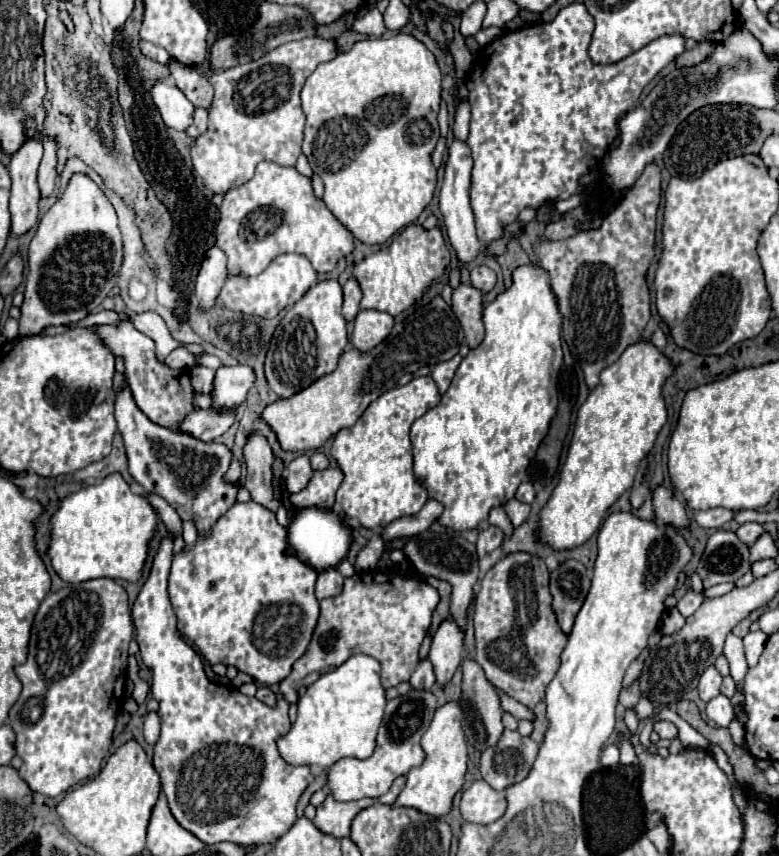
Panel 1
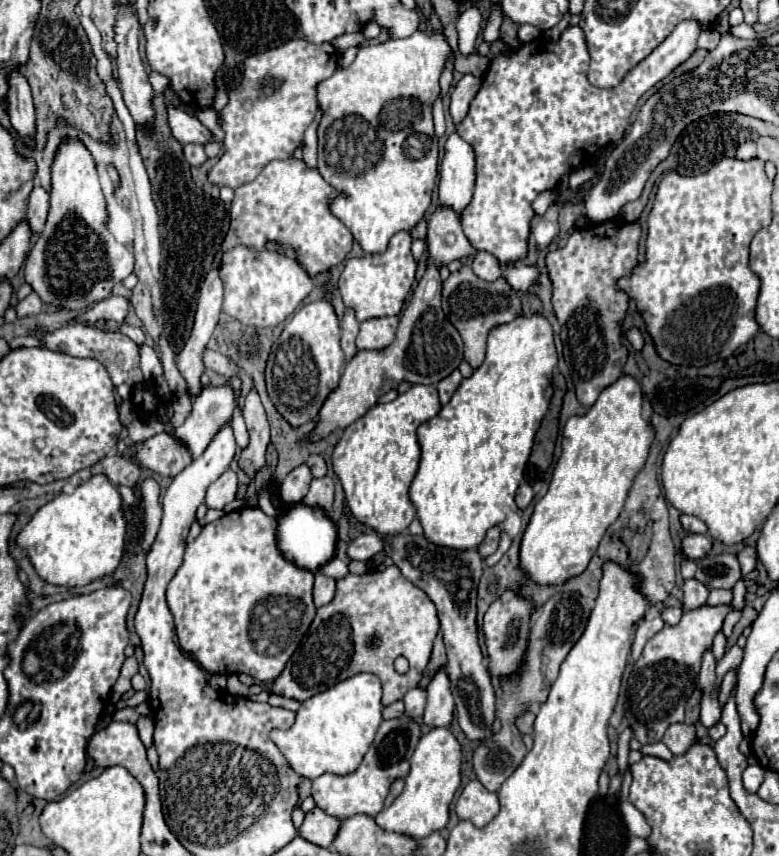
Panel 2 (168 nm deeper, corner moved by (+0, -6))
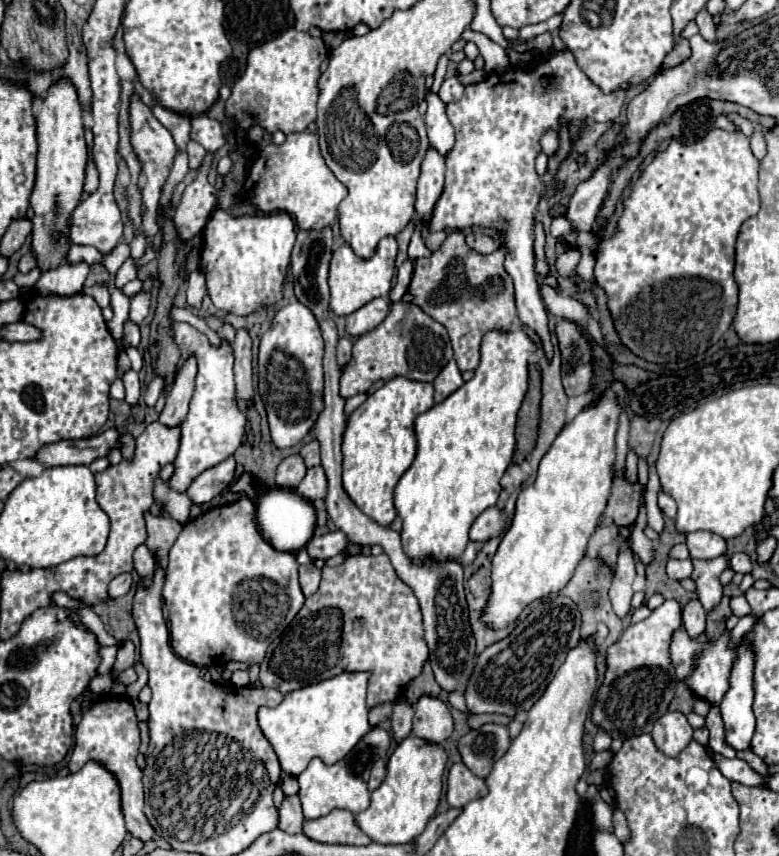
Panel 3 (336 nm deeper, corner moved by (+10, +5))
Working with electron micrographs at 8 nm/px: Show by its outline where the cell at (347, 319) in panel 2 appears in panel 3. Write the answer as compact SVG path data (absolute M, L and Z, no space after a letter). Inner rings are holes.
M340 339L336 353L338 353L338 365L340 365L340 369L344 369L352 359L352 341L350 339Z

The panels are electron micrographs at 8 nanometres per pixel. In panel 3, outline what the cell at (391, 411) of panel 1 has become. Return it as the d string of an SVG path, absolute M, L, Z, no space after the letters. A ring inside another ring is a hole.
M394 377L370 395L350 417L344 431L344 489L356 507L378 525L390 525L396 517L394 487L408 471L416 455L414 419L434 405L434 387L430 383Z

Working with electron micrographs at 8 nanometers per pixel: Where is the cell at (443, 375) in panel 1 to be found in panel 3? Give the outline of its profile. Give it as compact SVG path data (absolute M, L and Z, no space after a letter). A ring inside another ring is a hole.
M450 361L442 371L440 375L434 379L434 389L436 389L436 403L442 403L448 395L452 395L456 389L460 389L464 385L464 379L462 379L462 373L458 371L456 363Z

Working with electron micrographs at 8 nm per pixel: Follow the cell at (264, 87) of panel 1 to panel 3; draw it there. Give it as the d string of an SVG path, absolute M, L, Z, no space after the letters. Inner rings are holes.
M288 29L284 35L252 49L248 67L234 83L232 95L226 101L226 115L246 129L250 141L258 145L270 143L276 129L286 135L308 129L316 121L316 101L320 95L318 79L324 57L328 57L324 41L296 29Z

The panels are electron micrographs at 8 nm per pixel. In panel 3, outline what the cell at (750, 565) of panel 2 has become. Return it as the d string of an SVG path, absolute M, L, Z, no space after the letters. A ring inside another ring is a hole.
M734 553L732 557L730 557L730 565L732 565L732 569L736 571L736 573L750 573L752 571L752 561L748 559L748 555L744 555L744 553Z

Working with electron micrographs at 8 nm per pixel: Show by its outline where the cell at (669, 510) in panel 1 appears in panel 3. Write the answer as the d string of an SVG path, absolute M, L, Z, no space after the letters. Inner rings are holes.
M696 531L692 535L686 535L686 543L692 559L716 559L720 555L726 555L726 541L710 531Z

